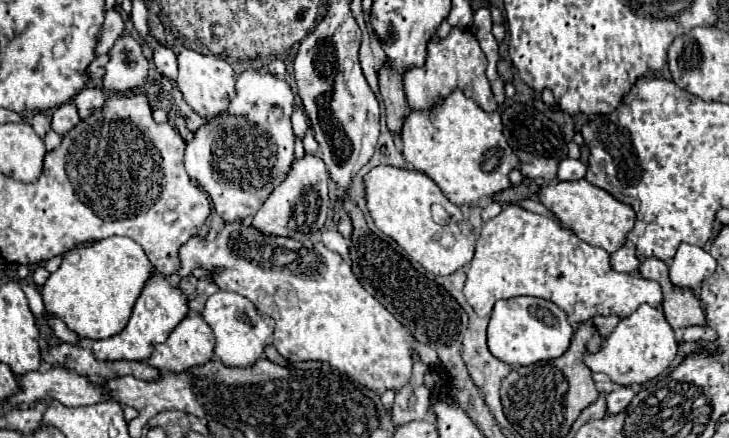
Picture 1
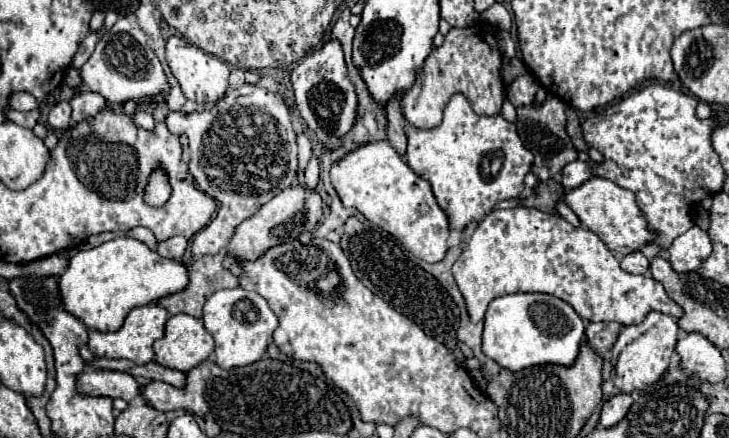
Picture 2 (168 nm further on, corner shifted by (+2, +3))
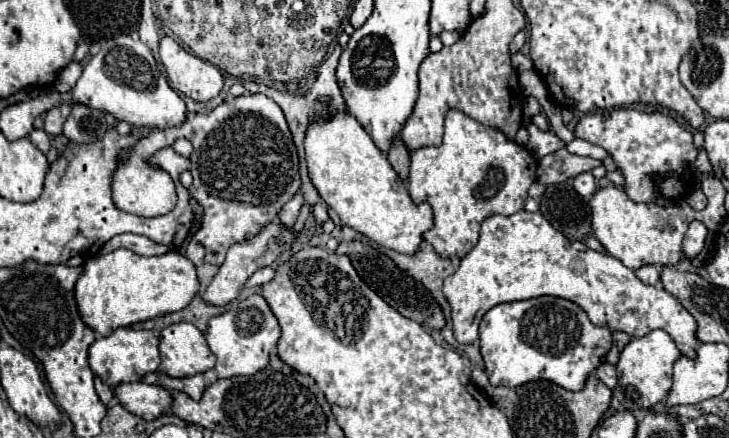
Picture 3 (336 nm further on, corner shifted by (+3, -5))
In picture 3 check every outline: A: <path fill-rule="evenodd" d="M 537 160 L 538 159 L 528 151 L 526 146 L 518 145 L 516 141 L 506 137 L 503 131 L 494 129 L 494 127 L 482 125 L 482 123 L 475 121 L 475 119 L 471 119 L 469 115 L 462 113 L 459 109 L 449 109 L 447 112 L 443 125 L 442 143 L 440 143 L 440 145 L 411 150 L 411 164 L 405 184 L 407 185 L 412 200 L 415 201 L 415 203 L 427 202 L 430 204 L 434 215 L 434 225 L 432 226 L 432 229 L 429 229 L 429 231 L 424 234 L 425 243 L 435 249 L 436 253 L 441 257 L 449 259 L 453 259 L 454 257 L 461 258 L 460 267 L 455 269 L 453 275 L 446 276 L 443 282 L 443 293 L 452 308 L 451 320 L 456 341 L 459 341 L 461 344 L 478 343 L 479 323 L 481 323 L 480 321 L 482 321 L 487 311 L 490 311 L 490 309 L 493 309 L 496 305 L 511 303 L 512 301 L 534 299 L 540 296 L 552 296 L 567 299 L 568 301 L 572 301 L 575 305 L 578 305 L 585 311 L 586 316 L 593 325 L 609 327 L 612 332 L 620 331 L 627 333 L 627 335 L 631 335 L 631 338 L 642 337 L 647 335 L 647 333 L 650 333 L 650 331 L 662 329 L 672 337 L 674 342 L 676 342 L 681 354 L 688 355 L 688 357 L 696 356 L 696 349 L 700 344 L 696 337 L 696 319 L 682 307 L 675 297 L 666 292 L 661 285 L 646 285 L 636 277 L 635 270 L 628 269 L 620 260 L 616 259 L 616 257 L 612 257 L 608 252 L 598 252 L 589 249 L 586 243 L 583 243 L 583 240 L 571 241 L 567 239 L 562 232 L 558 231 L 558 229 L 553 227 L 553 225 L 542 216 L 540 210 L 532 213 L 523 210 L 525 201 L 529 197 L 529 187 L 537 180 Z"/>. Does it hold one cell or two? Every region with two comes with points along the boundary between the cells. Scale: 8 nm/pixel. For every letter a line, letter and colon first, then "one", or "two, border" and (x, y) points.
A: two, border (522, 210), (506, 215), (496, 213), (488, 216), (481, 223), (475, 244), (461, 258)

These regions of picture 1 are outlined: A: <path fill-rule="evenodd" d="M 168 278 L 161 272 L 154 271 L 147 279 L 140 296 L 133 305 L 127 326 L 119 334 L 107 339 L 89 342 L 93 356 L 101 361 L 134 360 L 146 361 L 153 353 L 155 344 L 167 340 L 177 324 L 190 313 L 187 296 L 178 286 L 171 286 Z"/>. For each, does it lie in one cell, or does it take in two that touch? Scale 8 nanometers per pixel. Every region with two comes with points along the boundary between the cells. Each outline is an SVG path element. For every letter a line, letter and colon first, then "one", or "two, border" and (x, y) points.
A: one

